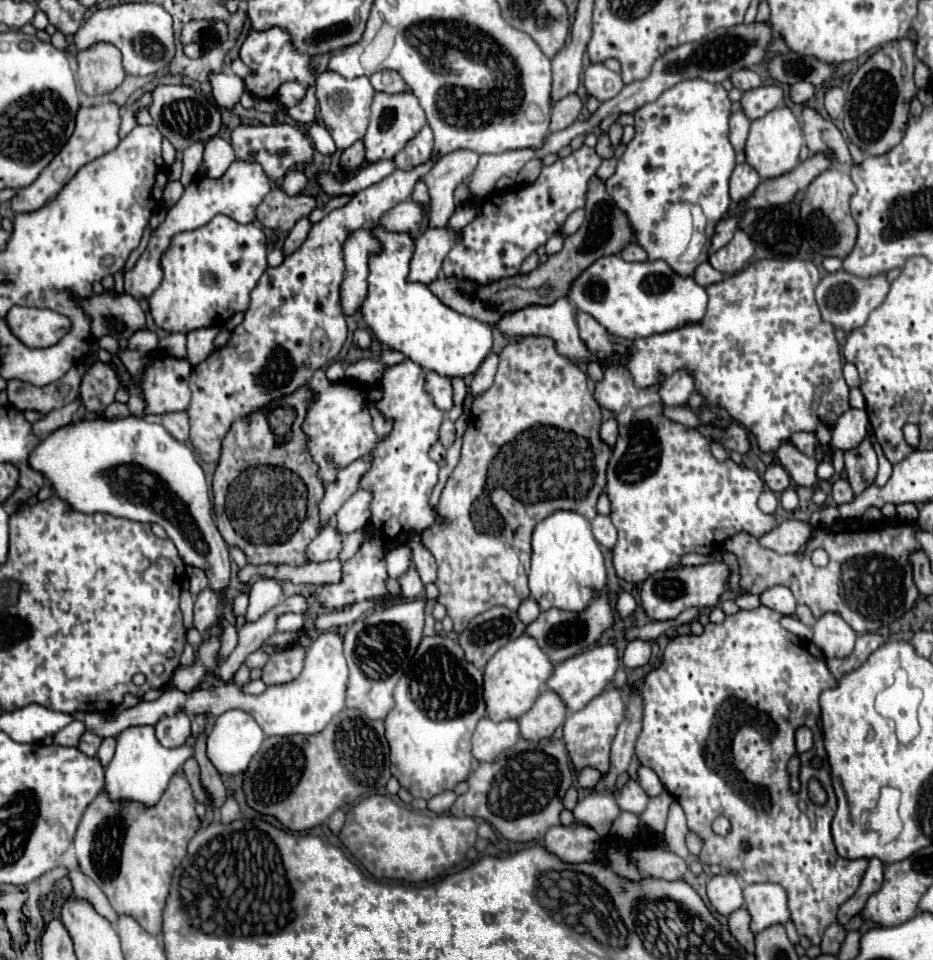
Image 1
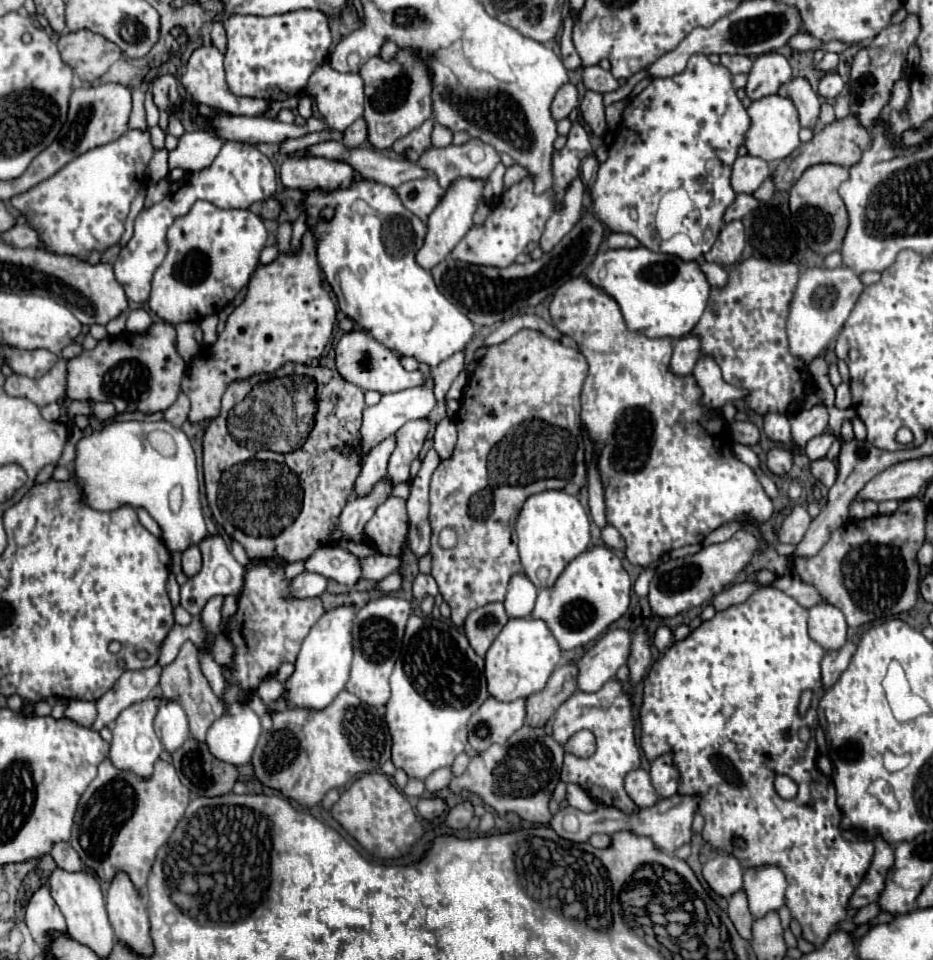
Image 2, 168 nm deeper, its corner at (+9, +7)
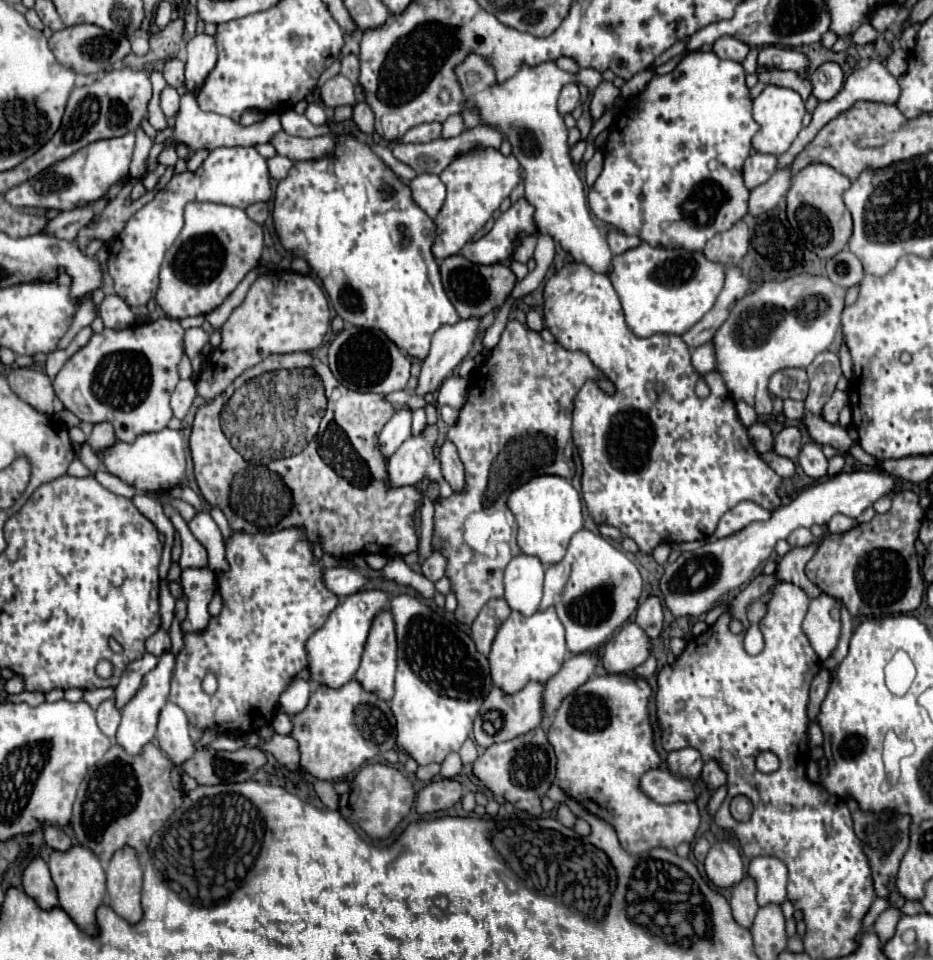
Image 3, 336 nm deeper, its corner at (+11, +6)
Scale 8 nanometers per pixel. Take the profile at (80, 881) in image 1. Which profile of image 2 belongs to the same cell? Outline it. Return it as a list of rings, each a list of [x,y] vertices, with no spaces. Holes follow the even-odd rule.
[[[66,841],[54,843],[54,845],[52,845],[50,855],[54,857],[56,865],[58,865],[58,867],[62,867],[62,869],[70,869],[70,871],[84,869],[84,865],[82,865],[82,861],[80,861],[80,857],[78,857],[76,849],[74,849],[70,843],[66,843]]]

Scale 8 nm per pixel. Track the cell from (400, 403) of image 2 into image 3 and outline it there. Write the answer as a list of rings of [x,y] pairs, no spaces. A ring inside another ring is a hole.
[[[468,318],[454,326],[442,326],[436,330],[432,336],[430,354],[422,362],[422,372],[414,390],[416,396],[436,392],[442,380],[446,380],[448,374],[452,374],[452,370],[464,360],[478,336],[478,322],[478,318]]]

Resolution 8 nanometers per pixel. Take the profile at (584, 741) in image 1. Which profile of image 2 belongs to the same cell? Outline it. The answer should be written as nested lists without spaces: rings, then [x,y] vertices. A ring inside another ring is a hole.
[[[610,679],[600,691],[596,693],[584,693],[576,691],[570,699],[566,699],[554,715],[554,733],[552,737],[564,745],[574,733],[588,729],[596,737],[596,751],[590,757],[576,757],[572,753],[564,755],[564,767],[560,773],[560,779],[564,783],[576,783],[580,785],[594,801],[600,805],[616,807],[622,813],[636,813],[640,807],[626,795],[624,789],[624,777],[628,771],[640,767],[640,749],[636,745],[634,735],[634,701],[624,691],[622,683],[618,679]]]

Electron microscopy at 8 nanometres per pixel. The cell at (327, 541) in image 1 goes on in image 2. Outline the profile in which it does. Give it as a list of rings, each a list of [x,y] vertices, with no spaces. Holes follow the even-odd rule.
[[[382,477],[368,495],[350,497],[350,501],[346,503],[346,509],[342,511],[342,521],[338,525],[338,533],[334,533],[334,541],[340,547],[350,549],[358,557],[376,555],[374,545],[370,545],[370,541],[362,537],[362,529],[372,519],[378,505],[382,505],[390,497],[392,489],[394,489],[392,481],[388,477]]]

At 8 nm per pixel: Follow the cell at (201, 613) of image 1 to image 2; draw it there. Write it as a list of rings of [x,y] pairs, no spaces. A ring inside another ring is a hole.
[[[208,535],[206,539],[200,541],[198,547],[204,553],[204,565],[198,575],[190,577],[180,587],[180,605],[190,615],[198,615],[202,611],[202,605],[214,595],[238,595],[238,585],[242,585],[242,573],[244,573],[244,567],[232,557],[222,535]]]

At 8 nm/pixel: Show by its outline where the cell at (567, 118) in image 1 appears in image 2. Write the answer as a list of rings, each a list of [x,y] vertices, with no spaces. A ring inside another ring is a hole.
[[[566,83],[564,87],[560,87],[560,91],[556,93],[554,97],[554,103],[552,103],[552,117],[556,121],[564,119],[570,115],[572,109],[578,107],[578,91],[572,83]]]

